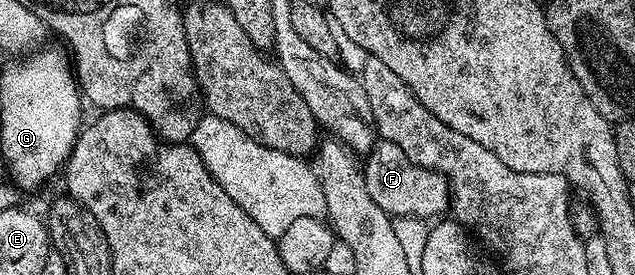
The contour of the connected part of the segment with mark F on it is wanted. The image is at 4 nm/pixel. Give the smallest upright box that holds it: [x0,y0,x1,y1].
[364,140,450,219]

